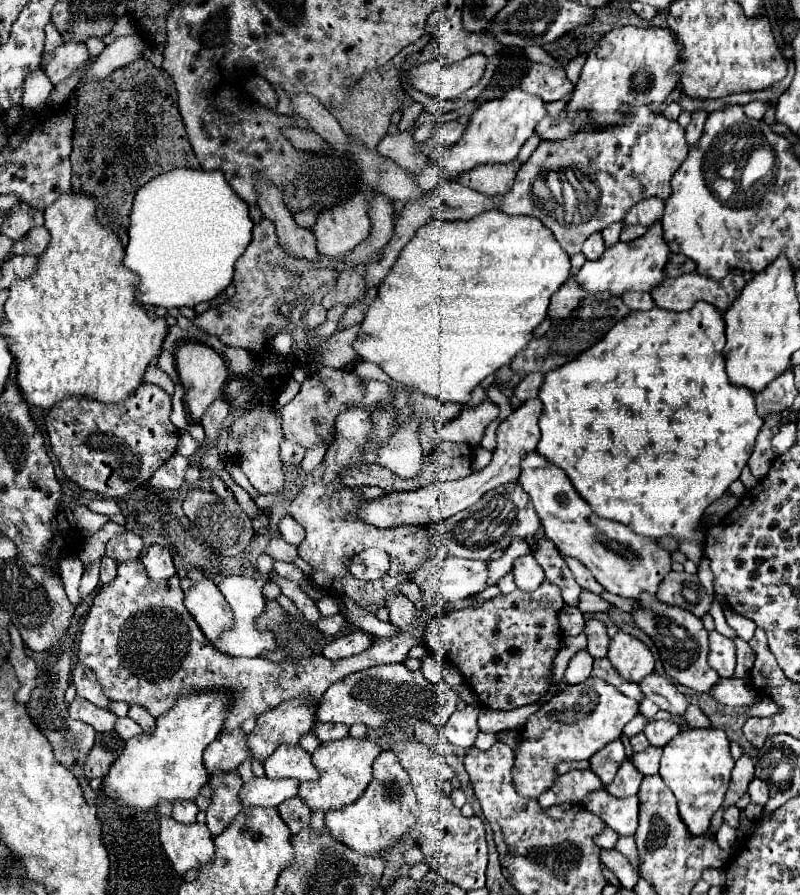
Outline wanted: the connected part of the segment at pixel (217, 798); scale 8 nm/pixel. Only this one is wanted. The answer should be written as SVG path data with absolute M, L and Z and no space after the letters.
M221 772L211 776L213 800L207 808L207 828L215 836L219 836L239 814L241 804L237 802L237 792L243 782L237 772Z

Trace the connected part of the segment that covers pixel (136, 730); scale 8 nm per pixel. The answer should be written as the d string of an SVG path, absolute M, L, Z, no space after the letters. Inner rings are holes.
M125 716L125 718L117 718L117 722L115 722L115 732L117 732L123 740L129 740L129 738L141 734L141 726L137 726L137 722L133 722L129 716Z

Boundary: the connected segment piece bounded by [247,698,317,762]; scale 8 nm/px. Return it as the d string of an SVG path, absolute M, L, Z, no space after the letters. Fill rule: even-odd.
M309 698L283 702L279 708L261 714L253 732L247 736L251 754L263 762L281 744L299 744L299 738L311 730L315 714L317 708Z

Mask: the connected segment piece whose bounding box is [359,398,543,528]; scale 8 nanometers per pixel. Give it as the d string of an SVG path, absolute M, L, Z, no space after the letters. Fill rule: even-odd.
M539 398L527 400L521 404L521 408L513 410L513 414L507 418L505 424L497 428L497 448L493 450L493 460L479 472L473 472L461 480L453 482L433 482L429 486L423 486L413 492L395 492L387 496L379 496L373 502L367 502L359 516L361 520L377 526L377 528L393 528L399 524L427 524L427 522L441 522L451 518L453 514L473 506L485 492L507 484L507 482L517 482L521 474L521 460L535 450L539 442L539 416L543 414L543 402Z

